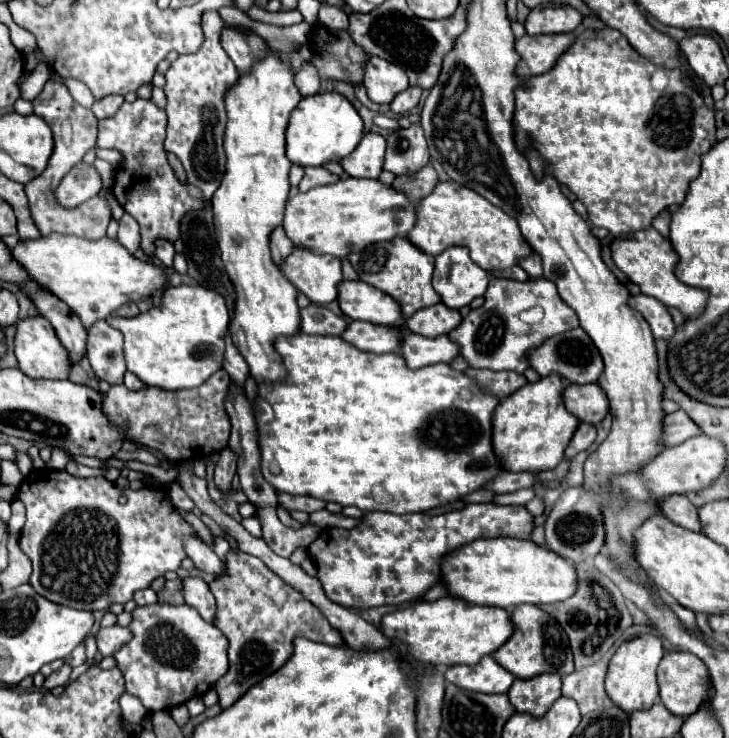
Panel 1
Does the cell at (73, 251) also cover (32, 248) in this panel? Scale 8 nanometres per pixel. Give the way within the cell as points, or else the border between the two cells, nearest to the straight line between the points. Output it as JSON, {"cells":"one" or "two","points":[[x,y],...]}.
{"cells":"one","points":[[53,247]]}

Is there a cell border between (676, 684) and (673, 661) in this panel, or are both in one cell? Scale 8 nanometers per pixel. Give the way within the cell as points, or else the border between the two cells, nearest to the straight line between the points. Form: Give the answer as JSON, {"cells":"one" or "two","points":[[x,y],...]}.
{"cells":"one","points":[[673,673]]}

